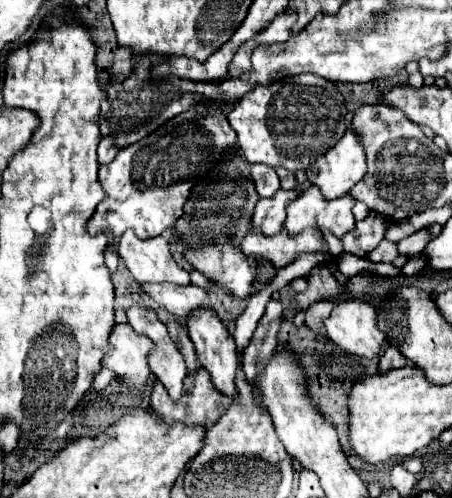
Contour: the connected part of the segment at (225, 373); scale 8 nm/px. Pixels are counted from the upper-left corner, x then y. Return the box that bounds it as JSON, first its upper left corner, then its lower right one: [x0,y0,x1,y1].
[186,308,238,398]

